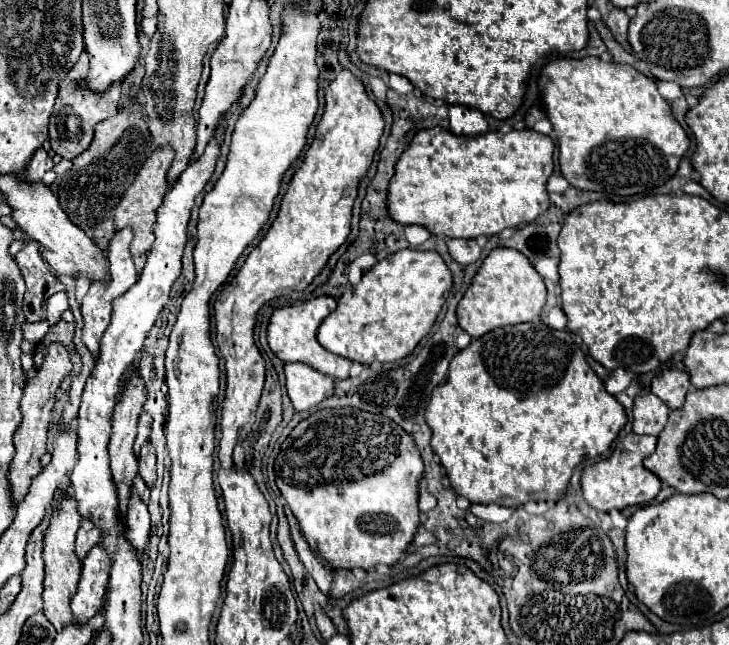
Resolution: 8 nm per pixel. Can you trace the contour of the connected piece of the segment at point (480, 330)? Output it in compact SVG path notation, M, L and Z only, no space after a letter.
M493 248L473 276L471 286L465 290L461 302L457 304L457 322L471 338L479 338L499 326L537 320L545 300L547 288L543 278L531 266L527 256L513 248Z

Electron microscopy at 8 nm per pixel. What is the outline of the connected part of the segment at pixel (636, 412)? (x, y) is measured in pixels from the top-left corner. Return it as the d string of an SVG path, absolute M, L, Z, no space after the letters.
M639 394L633 402L633 432L659 436L669 416L669 408L655 394Z

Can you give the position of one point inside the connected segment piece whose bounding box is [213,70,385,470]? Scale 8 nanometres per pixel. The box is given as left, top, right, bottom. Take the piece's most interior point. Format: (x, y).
(314, 219)

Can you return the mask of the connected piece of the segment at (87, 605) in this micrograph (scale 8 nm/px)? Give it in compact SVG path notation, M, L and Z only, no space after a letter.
M97 544L83 560L81 578L75 596L71 596L71 612L77 626L87 624L105 606L105 592L109 580L107 552Z

